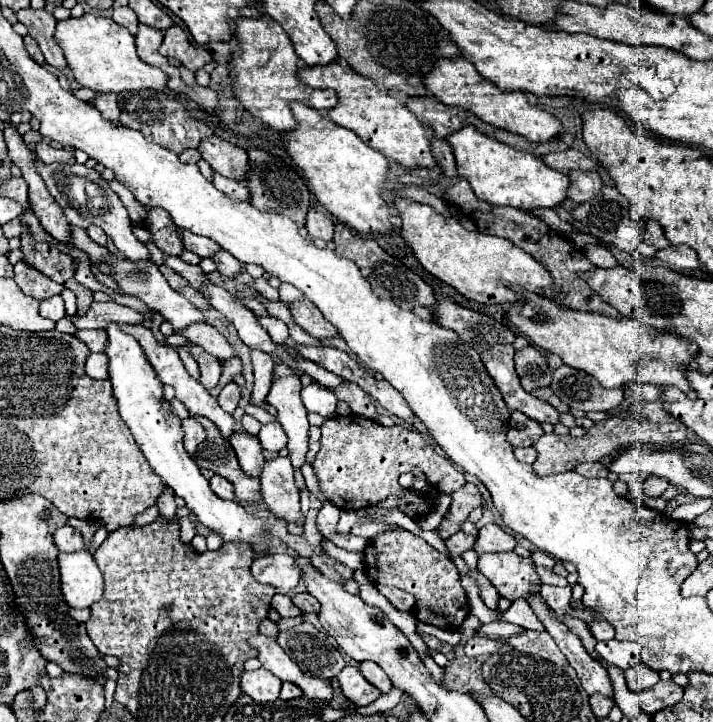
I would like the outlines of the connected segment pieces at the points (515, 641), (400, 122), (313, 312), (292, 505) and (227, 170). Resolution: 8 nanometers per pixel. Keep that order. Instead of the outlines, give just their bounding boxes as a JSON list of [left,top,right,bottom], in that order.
[[501,629,567,665],[299,63,437,169],[291,299,339,339],[261,457,303,523],[197,137,249,179]]

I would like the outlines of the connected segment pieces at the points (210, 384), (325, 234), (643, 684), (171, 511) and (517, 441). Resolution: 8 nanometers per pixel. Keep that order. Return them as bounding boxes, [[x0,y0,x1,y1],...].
[[185,345,221,389],[305,211,333,241],[625,663,659,695],[157,487,177,521],[507,411,543,447]]

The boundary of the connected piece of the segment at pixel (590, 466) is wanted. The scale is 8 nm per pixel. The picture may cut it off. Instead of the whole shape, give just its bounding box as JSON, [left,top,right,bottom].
[575,461,609,477]

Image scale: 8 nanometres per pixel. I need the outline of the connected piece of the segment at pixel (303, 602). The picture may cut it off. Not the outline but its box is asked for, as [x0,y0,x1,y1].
[293,593,319,613]

